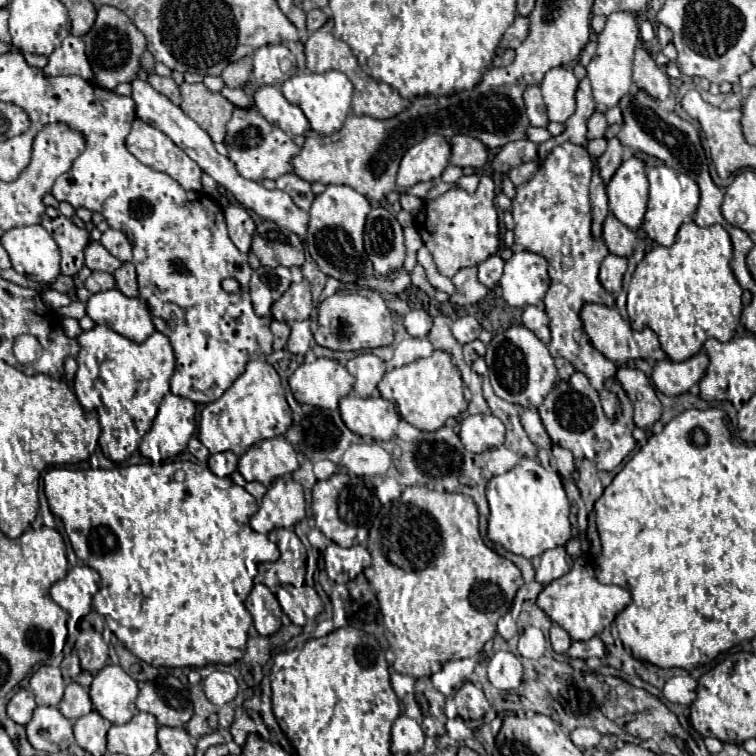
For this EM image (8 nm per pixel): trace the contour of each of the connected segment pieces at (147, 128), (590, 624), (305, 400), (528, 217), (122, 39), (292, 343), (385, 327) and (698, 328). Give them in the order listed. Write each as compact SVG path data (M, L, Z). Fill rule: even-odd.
M136 118L134 124L132 124L132 132L130 132L128 138L126 138L126 148L128 148L144 166L148 166L148 168L152 168L152 170L156 170L156 172L168 174L168 176L174 178L184 190L196 190L196 192L202 190L202 182L200 182L202 170L200 170L200 166L198 166L192 158L188 158L188 154L186 154L184 150L180 150L164 132L152 128L150 124L142 122L140 118Z
M578 558L572 566L572 570L568 574L564 574L562 578L550 582L548 586L544 586L544 590L538 596L538 606L546 612L546 616L560 624L572 640L590 640L594 636L598 636L604 628L608 628L616 614L620 610L624 610L628 606L628 602L632 602L632 596L626 588L620 586L606 586L600 584L594 578L594 570L590 566L590 562Z
M316 358L300 364L288 382L298 402L326 410L336 410L340 398L350 394L354 386L352 374L348 374L340 362L330 358Z
M572 142L556 146L546 158L544 166L534 174L534 178L516 186L516 196L512 200L516 240L512 252L528 250L546 258L550 266L550 288L544 296L544 304L552 330L550 354L554 358L566 358L578 372L584 372L590 384L602 394L602 408L606 416L616 418L618 400L614 394L604 390L604 380L616 374L616 364L610 362L604 354L596 352L588 334L584 332L584 324L580 318L580 310L584 304L614 306L614 296L608 294L608 290L604 290L598 280L598 268L600 262L608 256L608 248L604 246L604 238L596 240L590 230L590 178L592 162L584 146L576 146Z
M112 6L98 8L98 16L94 22L94 32L84 34L86 44L86 56L90 60L90 66L96 74L98 84L102 84L108 90L114 90L120 82L130 82L136 78L140 68L142 52L146 50L146 38L142 32L130 32L130 20L122 10L116 10Z
M313 318L308 320L302 320L302 322L292 322L292 334L290 334L290 340L288 340L288 350L292 354L300 354L300 356L306 356L310 352L314 344L314 338L312 333Z
M372 288L360 292L338 290L334 296L326 298L318 308L318 328L314 332L314 338L320 346L326 346L330 350L368 350L392 344L394 340L392 326L394 326L392 314L376 290Z
M696 222L682 224L674 246L670 246L670 248L656 246L636 266L632 282L628 287L630 326L634 330L652 328L658 334L664 352L676 362L698 354L704 340L708 340L708 338L728 342L734 336L734 330L736 330L736 326L740 322L740 314L742 314L742 288L740 288L738 280L734 278L730 260L732 260L732 240L724 226L714 224L708 228L700 228L700 226L696 226Z

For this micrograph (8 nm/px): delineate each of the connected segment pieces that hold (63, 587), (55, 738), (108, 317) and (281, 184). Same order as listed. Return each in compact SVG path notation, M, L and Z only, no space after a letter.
M78 564L68 570L66 578L50 588L50 596L72 618L82 618L92 608L92 596L99 590L100 576L90 566Z
M38 706L34 710L32 720L26 724L26 734L30 744L46 754L60 752L74 744L72 720L64 718L60 710L52 706Z
M116 288L92 294L86 302L86 314L96 324L108 326L134 342L142 342L154 332L152 316L144 302L128 298Z
M292 172L282 174L276 180L276 188L284 190L286 194L290 194L292 200L296 202L296 206L300 206L302 210L310 210L310 204L316 198L316 194L312 192L312 184L304 182L302 178L296 178L296 174L292 174Z

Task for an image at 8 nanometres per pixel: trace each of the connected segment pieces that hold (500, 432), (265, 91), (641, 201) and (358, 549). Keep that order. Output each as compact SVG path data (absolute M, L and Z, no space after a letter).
M494 414L468 416L460 426L460 440L468 452L484 452L504 442L504 424Z
M260 86L252 94L252 100L254 100L258 114L264 116L270 124L284 130L286 134L296 136L296 134L306 132L308 120L304 112L298 106L290 104L276 86Z
M630 156L620 164L608 182L610 212L630 230L642 224L648 204L648 178L646 164L638 156Z
M332 542L324 552L326 572L328 572L330 580L334 580L338 584L346 584L346 582L354 580L370 566L371 560L370 552L360 544L352 546L352 548L342 548Z

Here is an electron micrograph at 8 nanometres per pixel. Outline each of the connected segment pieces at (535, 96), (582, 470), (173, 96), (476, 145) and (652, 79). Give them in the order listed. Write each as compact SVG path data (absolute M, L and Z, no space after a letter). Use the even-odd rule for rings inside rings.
M530 86L524 92L524 102L526 102L526 114L532 126L546 126L548 124L548 116L544 110L544 100L540 94L540 88Z
M582 460L578 464L578 474L580 474L580 478L576 480L576 486L578 486L580 494L582 494L586 510L592 510L594 502L598 500L598 496L604 490L602 484L600 484L600 478L598 478L598 470L596 470L596 466L592 462Z
M152 72L152 74L148 76L148 84L150 84L156 92L164 94L170 102L180 104L180 88L178 88L178 84L176 84L172 78L164 78L164 76L158 76L158 74Z
M456 134L450 138L452 144L452 164L464 168L464 166L472 166L472 168L482 168L488 160L488 148L474 136L468 134Z
M636 48L636 68L634 68L634 86L644 90L656 100L664 100L670 94L670 80L656 66L652 56L644 48Z

